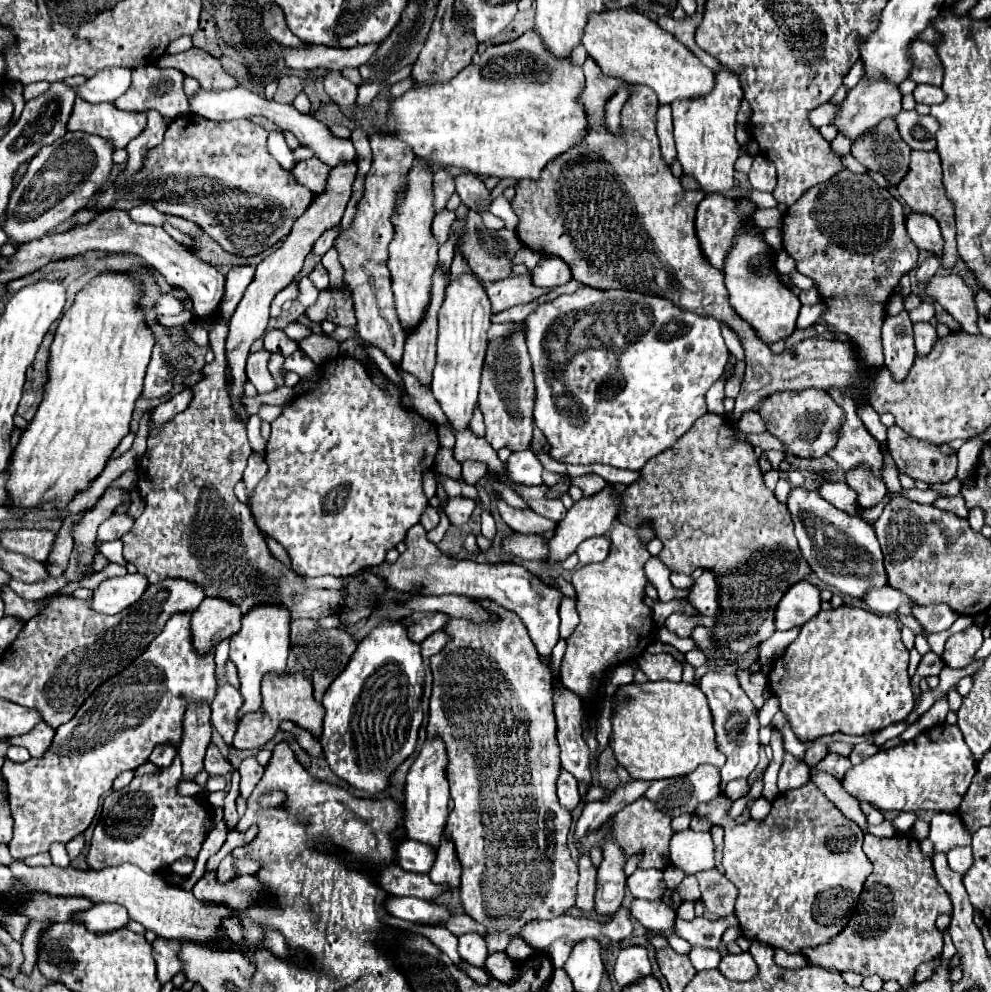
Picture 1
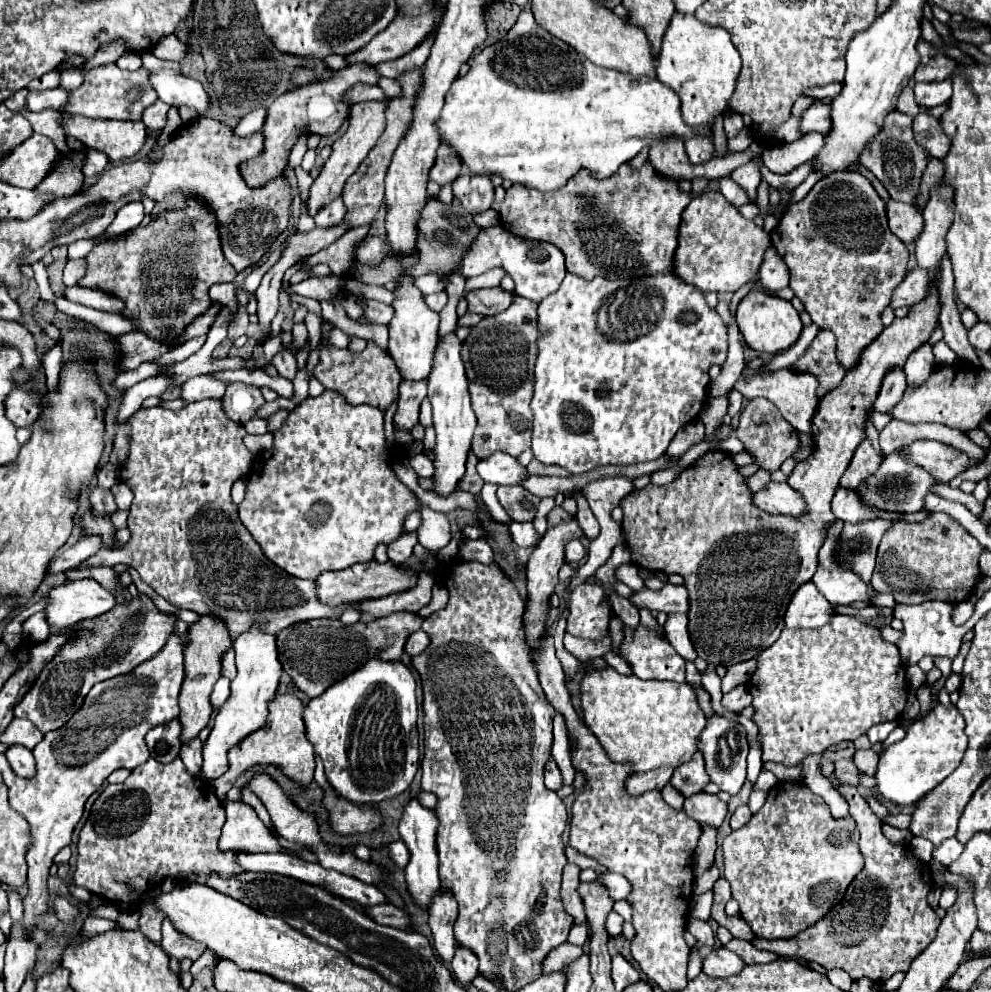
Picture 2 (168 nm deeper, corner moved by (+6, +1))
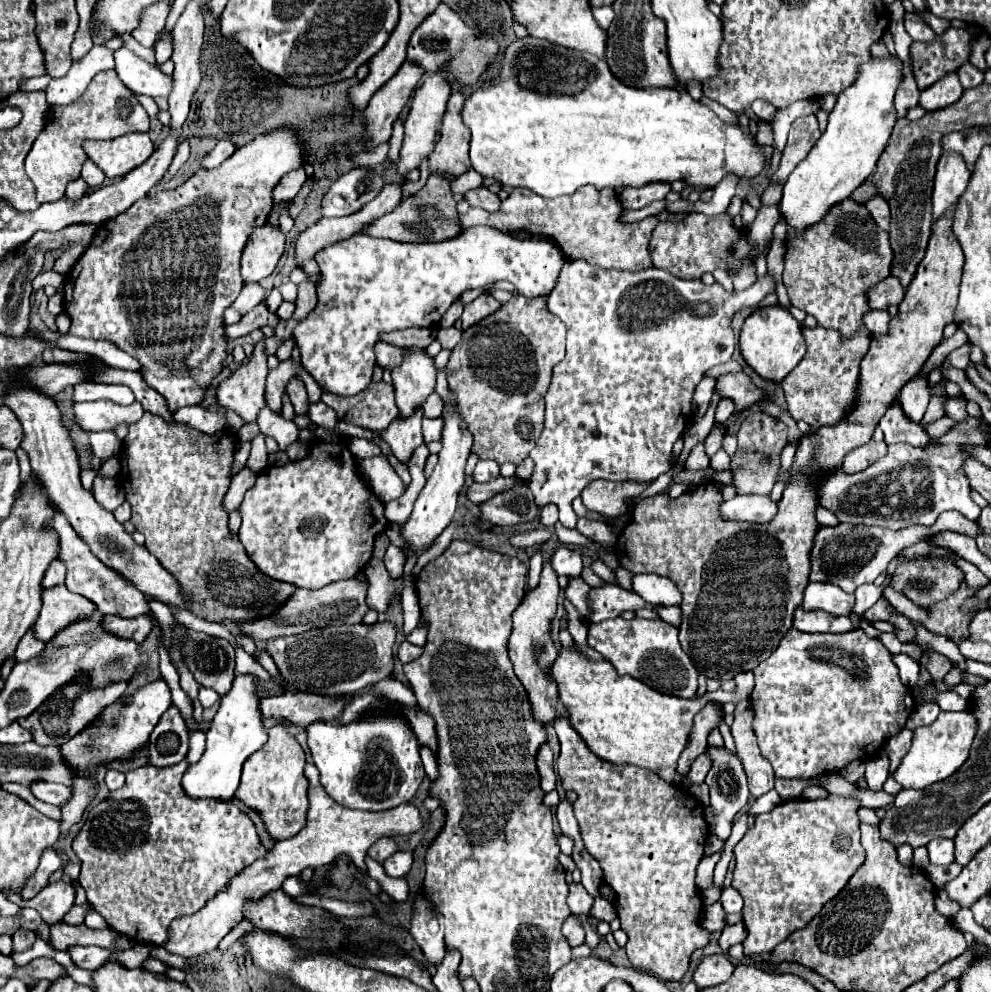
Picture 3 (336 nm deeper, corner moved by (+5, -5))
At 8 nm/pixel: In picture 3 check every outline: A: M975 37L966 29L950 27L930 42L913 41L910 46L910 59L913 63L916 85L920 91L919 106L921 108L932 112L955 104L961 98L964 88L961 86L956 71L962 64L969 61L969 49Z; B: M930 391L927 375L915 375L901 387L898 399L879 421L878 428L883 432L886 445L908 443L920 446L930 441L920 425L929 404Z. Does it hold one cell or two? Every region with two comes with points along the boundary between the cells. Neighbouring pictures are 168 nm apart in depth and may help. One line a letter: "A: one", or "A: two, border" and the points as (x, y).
A: two, border (955, 72), (951, 71), (943, 75), (920, 91)
B: two, border (897, 399), (902, 412), (909, 419), (919, 424)

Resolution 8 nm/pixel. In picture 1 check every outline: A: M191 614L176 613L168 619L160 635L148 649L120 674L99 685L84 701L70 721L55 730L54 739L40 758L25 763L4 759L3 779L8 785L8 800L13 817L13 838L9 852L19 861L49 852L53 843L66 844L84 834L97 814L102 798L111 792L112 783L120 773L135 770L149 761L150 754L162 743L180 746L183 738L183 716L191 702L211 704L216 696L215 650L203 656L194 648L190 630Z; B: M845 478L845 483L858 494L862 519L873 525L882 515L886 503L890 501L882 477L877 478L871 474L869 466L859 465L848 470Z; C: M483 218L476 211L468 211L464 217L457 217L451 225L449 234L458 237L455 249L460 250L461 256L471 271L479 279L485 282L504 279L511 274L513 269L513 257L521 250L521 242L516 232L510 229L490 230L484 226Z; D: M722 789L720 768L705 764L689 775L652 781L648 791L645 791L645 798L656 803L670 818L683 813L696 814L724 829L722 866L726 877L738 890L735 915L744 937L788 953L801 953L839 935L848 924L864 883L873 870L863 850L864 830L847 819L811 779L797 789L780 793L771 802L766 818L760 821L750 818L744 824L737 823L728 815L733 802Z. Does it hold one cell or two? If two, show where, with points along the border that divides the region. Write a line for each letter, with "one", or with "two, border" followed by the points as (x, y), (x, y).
A: one
B: two, border (887, 494), (871, 507), (864, 508), (860, 506)
C: one
D: two, border (721, 790), (713, 798), (701, 802), (696, 807), (695, 813)

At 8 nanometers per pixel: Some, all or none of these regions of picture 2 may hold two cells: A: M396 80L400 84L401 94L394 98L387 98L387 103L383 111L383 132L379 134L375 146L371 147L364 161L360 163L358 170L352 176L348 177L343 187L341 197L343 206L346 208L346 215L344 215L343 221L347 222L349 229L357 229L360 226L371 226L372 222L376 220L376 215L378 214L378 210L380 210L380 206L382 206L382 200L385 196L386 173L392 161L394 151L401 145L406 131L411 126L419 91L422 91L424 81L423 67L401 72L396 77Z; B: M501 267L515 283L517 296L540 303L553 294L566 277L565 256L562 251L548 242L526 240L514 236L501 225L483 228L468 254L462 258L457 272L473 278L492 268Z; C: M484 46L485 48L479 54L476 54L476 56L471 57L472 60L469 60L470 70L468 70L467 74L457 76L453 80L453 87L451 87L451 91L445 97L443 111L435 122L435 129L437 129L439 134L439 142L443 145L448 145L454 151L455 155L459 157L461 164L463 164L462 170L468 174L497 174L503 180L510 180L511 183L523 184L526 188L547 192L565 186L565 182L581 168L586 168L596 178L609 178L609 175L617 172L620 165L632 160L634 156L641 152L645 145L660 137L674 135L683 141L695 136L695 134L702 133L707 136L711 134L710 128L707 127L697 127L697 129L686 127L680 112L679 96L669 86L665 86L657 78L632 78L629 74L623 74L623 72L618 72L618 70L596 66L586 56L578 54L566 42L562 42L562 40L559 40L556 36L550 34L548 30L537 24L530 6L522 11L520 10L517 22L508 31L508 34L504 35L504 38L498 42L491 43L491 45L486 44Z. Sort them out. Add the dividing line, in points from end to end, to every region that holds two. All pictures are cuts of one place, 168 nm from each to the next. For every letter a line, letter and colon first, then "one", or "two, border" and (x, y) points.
A: one
B: one
C: one

